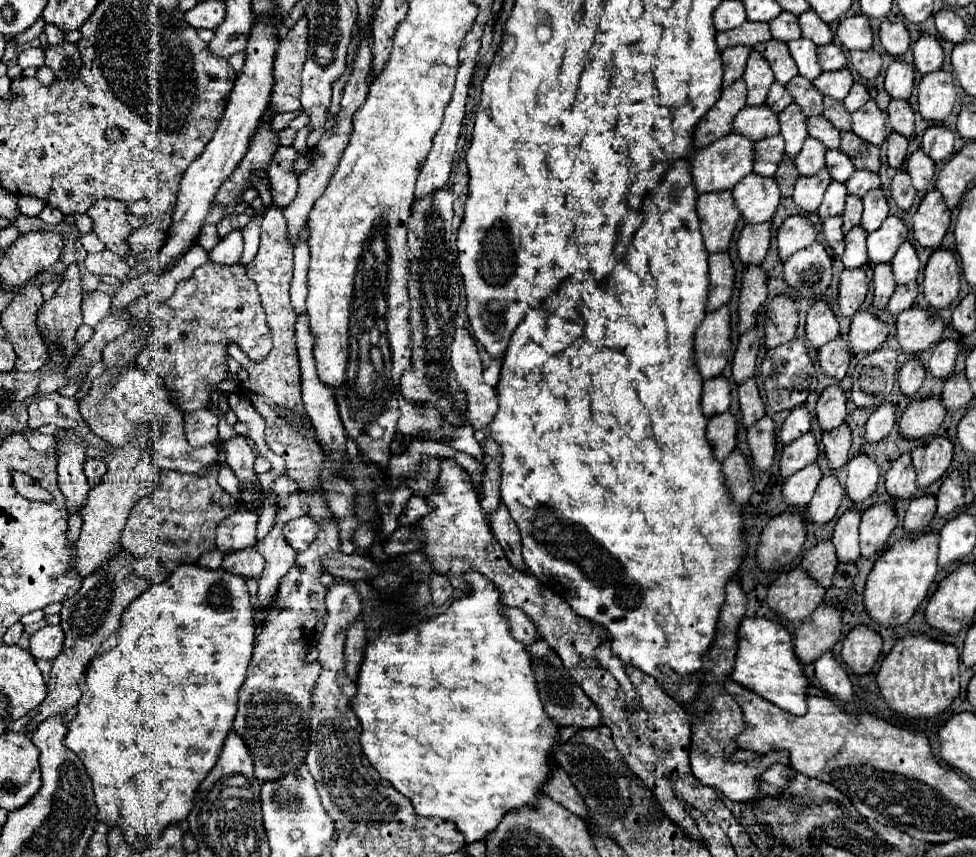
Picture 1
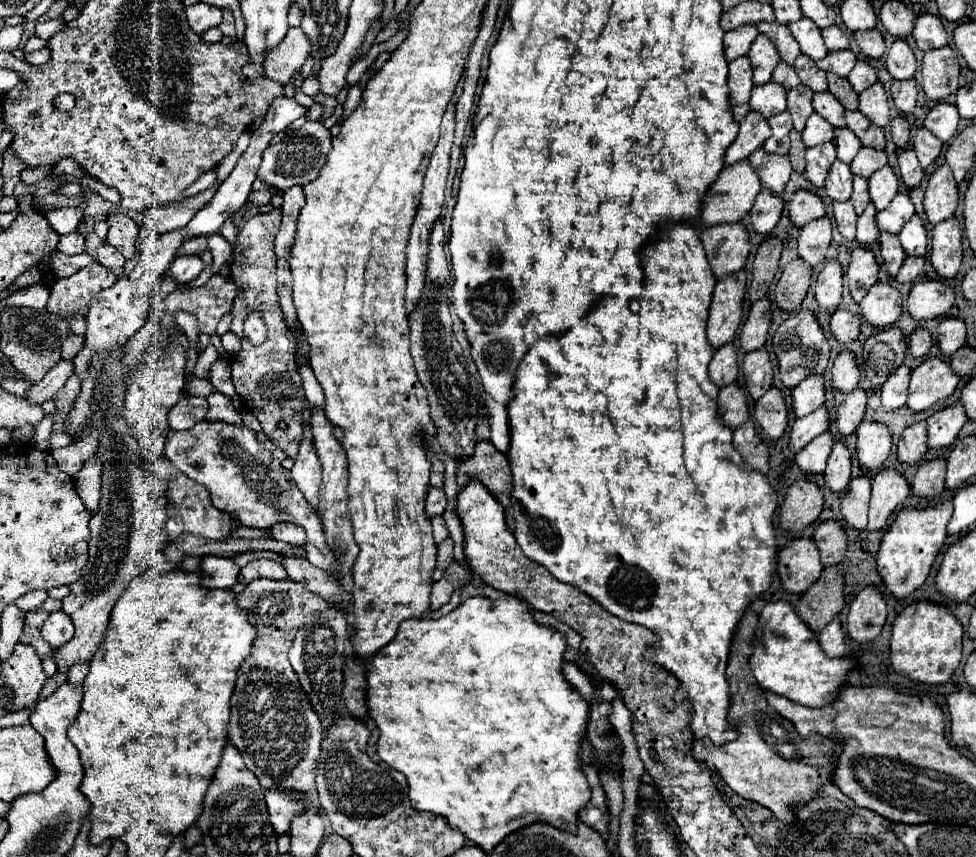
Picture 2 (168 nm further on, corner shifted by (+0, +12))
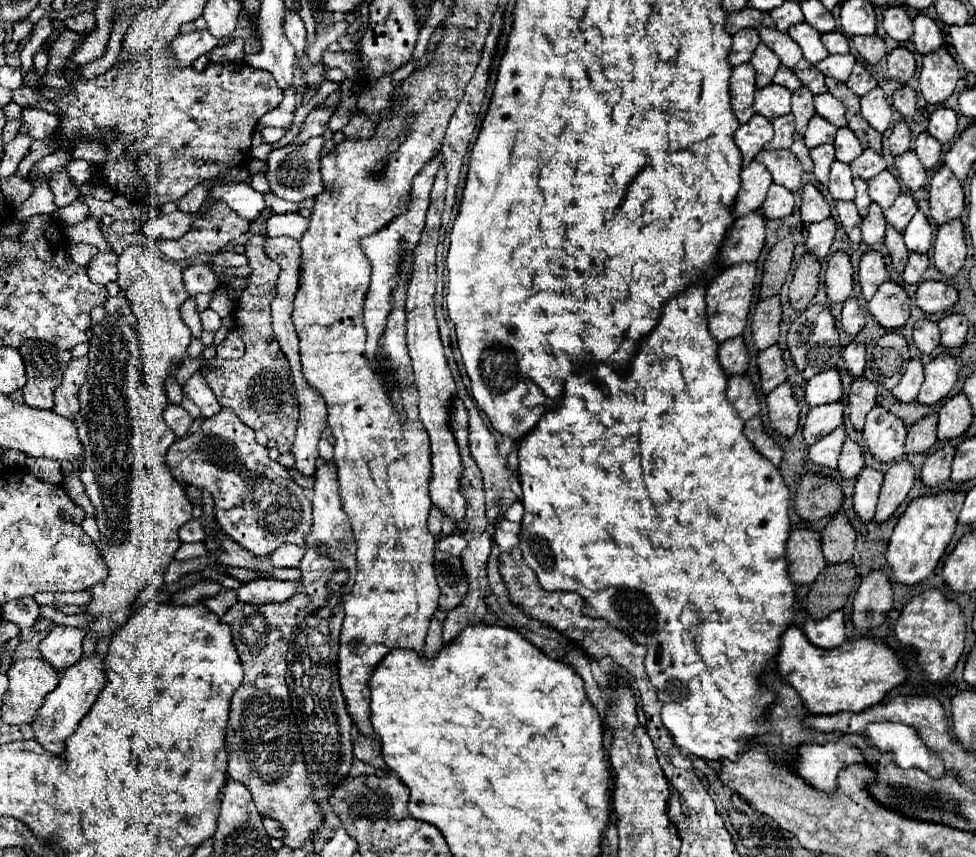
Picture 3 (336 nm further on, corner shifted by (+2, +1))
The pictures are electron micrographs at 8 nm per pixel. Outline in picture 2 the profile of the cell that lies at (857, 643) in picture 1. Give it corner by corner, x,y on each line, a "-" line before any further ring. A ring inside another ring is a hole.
864,587
850,605
848,611
848,635
856,643
874,639
886,621
886,601
876,587

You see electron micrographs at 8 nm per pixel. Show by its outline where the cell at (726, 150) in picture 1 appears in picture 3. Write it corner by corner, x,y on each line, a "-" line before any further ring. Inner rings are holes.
754,114
752,120
748,120
736,130
734,140
742,152
742,166
748,166
754,160
754,156
764,148
772,134
774,134
772,124
760,114

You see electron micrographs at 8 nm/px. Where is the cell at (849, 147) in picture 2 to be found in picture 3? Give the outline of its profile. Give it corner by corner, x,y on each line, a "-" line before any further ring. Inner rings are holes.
838,128
834,146
836,146
836,160
846,162
846,164
850,164
852,160
856,160
862,154
862,146
860,146
858,138
848,128

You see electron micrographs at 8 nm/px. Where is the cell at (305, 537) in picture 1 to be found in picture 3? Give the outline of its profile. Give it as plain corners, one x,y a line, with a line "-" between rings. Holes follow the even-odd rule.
282,544
272,554
272,564
280,568
298,568
300,560
304,558
304,546
298,544

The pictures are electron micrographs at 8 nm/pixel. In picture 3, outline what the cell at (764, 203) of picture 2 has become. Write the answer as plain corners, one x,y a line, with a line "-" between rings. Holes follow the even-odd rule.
772,184
768,190
768,198
762,204
764,218
782,220
782,218
790,216
792,210
794,210
794,194
780,184

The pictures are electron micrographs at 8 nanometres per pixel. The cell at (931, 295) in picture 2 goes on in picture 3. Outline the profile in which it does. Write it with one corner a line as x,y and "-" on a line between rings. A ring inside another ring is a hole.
936,280
922,282
914,296
916,306
928,316
948,312
956,304
956,300
958,300
956,290
944,282
936,282

